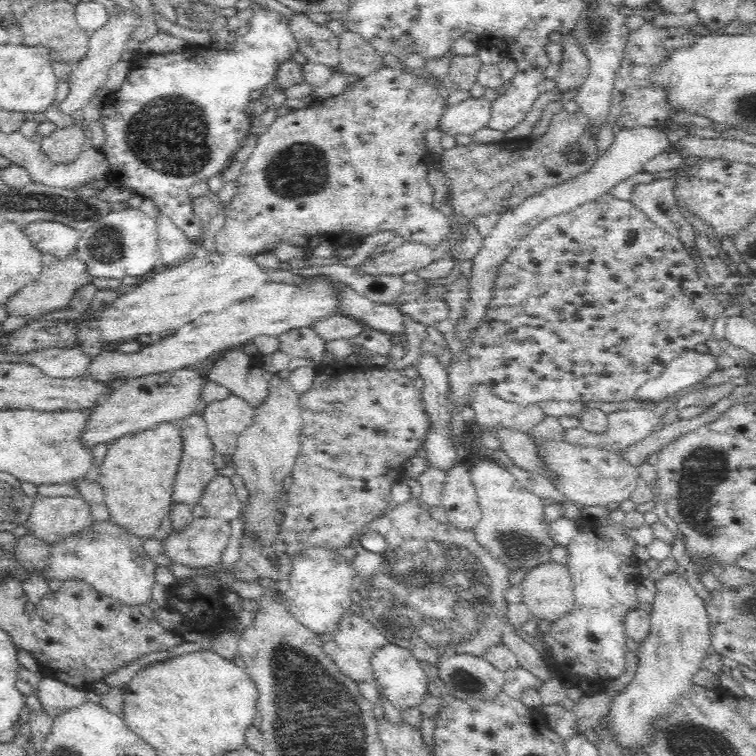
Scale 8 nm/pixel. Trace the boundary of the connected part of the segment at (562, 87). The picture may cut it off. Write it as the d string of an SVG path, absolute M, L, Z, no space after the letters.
M572 38L562 39L563 60L559 73L555 77L556 91L567 97L575 88L580 89L590 76L589 60L582 47Z

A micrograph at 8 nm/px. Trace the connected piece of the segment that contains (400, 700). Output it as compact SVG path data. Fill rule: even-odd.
M389 641L388 644L374 650L371 663L378 690L382 690L395 707L417 706L424 701L430 682L420 667L420 660L410 652L409 648L402 648L402 645Z

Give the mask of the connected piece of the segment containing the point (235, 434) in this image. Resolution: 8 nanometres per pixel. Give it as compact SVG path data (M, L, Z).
M230 395L222 400L210 400L204 410L208 437L215 452L231 459L237 450L240 434L250 426L254 410L246 400Z

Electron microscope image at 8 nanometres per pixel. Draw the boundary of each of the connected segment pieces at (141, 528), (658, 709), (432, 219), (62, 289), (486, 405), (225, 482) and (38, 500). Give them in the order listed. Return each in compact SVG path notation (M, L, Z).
M177 423L158 424L155 428L118 438L106 450L106 457L95 473L111 521L141 539L152 537L162 518L169 514L174 476L181 455Z
M678 571L661 572L655 587L650 632L640 642L635 675L625 691L617 693L608 714L624 747L640 748L648 744L646 734L650 732L650 722L670 709L674 700L693 685L692 676L700 669L702 658L712 652L710 621L704 601L690 586L686 576Z
M388 66L380 68L378 72L362 77L358 84L347 87L337 96L327 99L316 98L311 105L302 109L293 109L283 116L277 116L268 129L258 136L254 149L251 150L249 158L245 162L241 175L236 181L238 193L233 196L230 204L226 208L227 217L223 228L220 228L215 235L215 251L222 255L242 255L254 257L256 253L266 251L268 246L278 244L278 242L287 242L297 246L296 242L300 236L314 236L314 234L326 234L332 240L342 238L348 242L348 238L365 238L372 236L376 232L393 232L396 238L396 244L400 242L415 242L422 244L438 244L444 240L444 236L450 234L451 220L439 211L435 202L435 190L432 185L426 184L406 184L412 178L420 178L424 174L424 156L428 150L425 146L425 131L433 129L441 122L441 116L447 109L444 103L445 98L432 86L424 77L418 78L408 73L408 70L393 70Z
M74 253L63 259L57 259L51 265L44 266L36 280L21 288L5 305L9 315L21 315L35 320L41 315L68 307L76 290L92 282L89 266Z
M479 383L471 407L476 413L476 427L510 427L528 433L544 419L545 413L536 404L518 404L494 394L488 384Z
M217 475L203 488L197 504L204 506L206 514L230 522L240 512L240 501L229 478Z
M38 495L32 498L24 526L27 534L52 545L56 540L86 528L92 518L90 507L82 497Z

